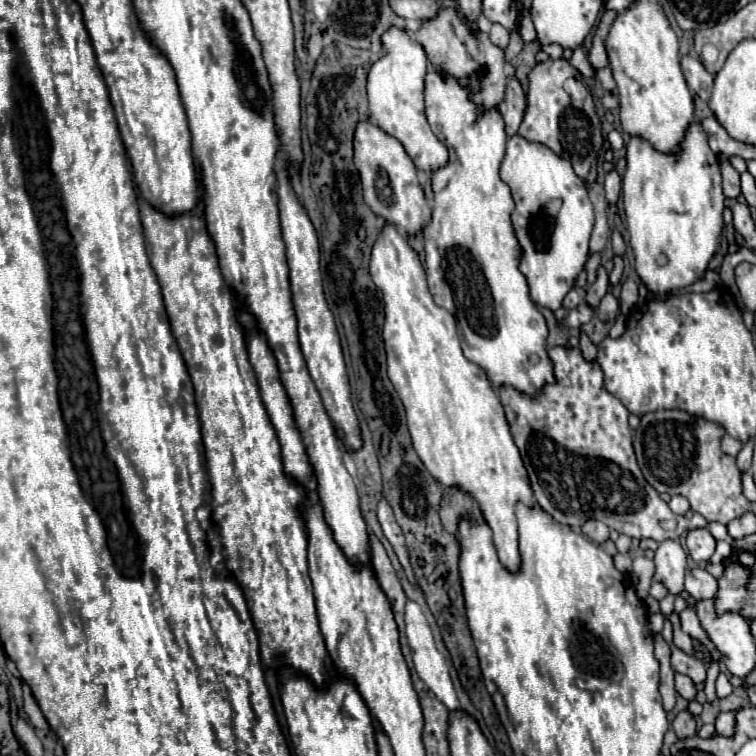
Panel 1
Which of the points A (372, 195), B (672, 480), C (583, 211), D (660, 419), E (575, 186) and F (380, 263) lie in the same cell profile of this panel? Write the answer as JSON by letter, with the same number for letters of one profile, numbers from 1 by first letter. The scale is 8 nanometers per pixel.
{"A":1,"B":2,"C":3,"D":2,"E":3,"F":4}

